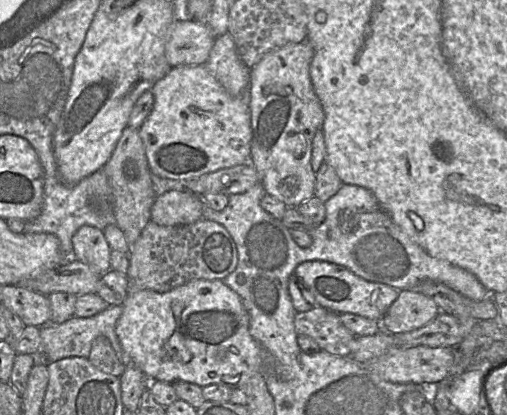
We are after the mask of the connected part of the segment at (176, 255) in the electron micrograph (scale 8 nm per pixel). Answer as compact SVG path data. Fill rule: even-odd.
M201 219L193 224L179 226L162 226L150 221L136 242L132 244L129 259L130 266L127 272L129 292L153 290L165 293L192 280L224 279L237 267L238 250L229 231L220 223L212 220Z

